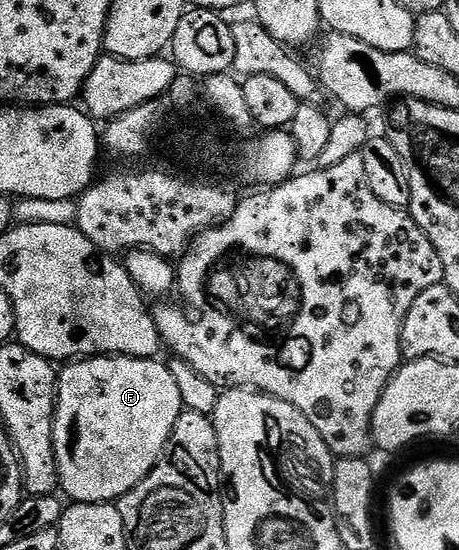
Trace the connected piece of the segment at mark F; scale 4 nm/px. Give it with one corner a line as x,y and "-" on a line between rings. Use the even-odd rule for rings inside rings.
106,356
68,363
59,374
57,412
53,416
53,451
60,493
73,502
116,503
151,473
182,413
181,393
164,361

